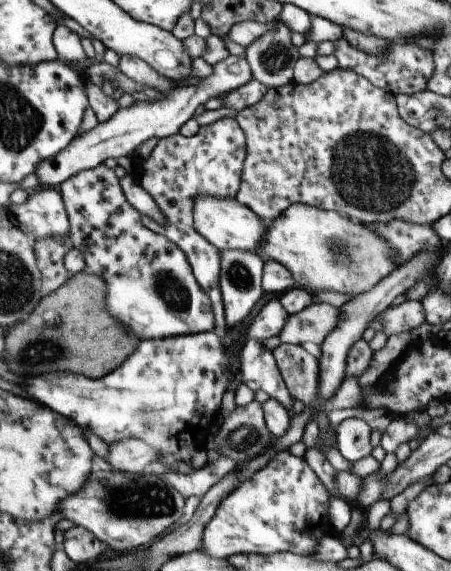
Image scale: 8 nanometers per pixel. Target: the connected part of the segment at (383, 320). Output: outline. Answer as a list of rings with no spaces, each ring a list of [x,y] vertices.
[[[407,300],[401,305],[387,308],[371,322],[369,327],[389,337],[403,331],[410,332],[426,321],[422,303],[415,300]]]

